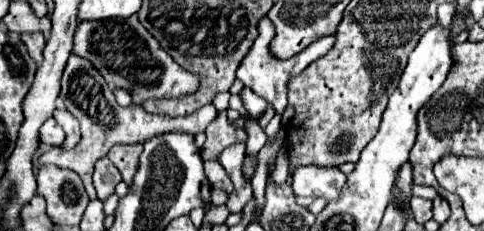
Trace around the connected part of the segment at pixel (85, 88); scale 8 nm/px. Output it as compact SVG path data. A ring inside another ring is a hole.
M72 54L66 62L64 74L62 74L60 96L62 96L68 112L72 112L80 122L80 132L82 132L80 144L76 144L76 148L70 148L70 150L50 148L50 150L42 152L36 160L36 168L44 166L44 164L54 164L54 166L68 168L68 170L76 172L84 180L84 188L92 200L96 198L96 190L92 184L94 164L98 158L106 156L114 144L138 144L138 142L146 142L148 138L152 138L156 134L170 132L170 130L184 130L188 134L198 134L198 132L204 132L206 126L216 118L216 108L212 104L196 110L192 116L182 116L182 118L170 118L168 114L150 114L142 106L122 108L122 106L118 106L112 90L108 88L106 80L100 76L100 72L96 72L96 68L92 64L88 64L88 60L84 60L82 56L76 56L76 54Z

